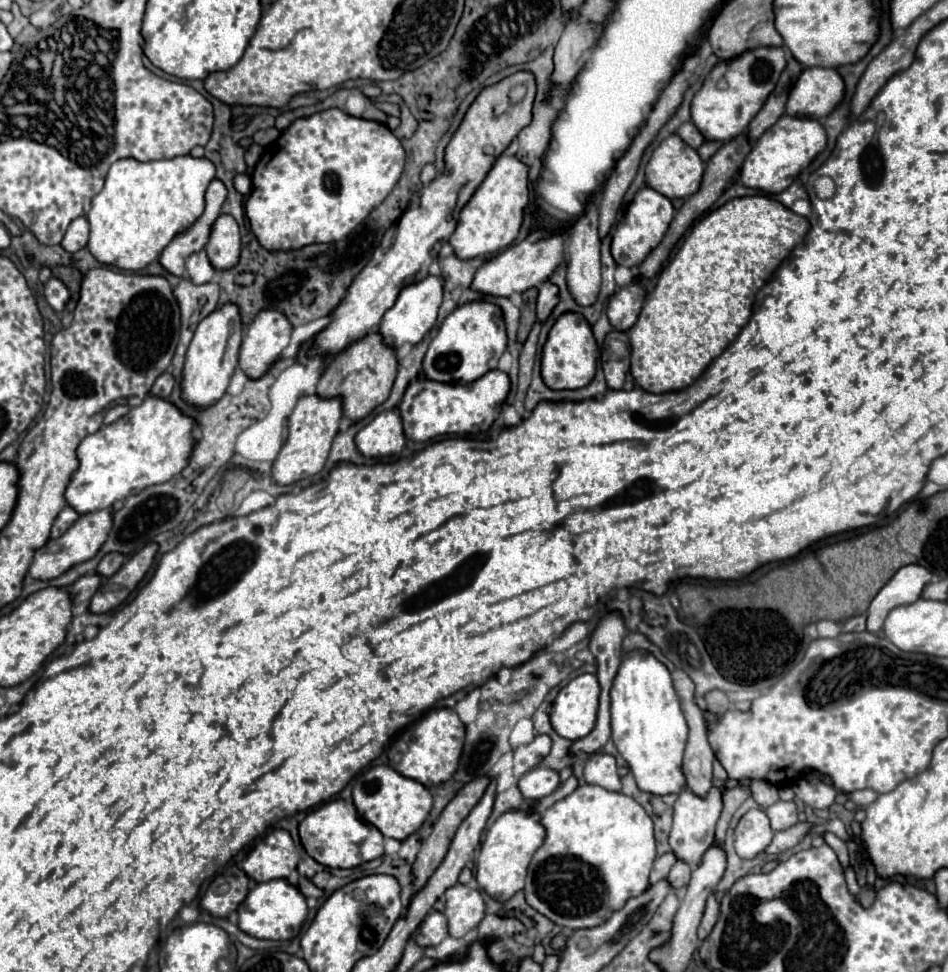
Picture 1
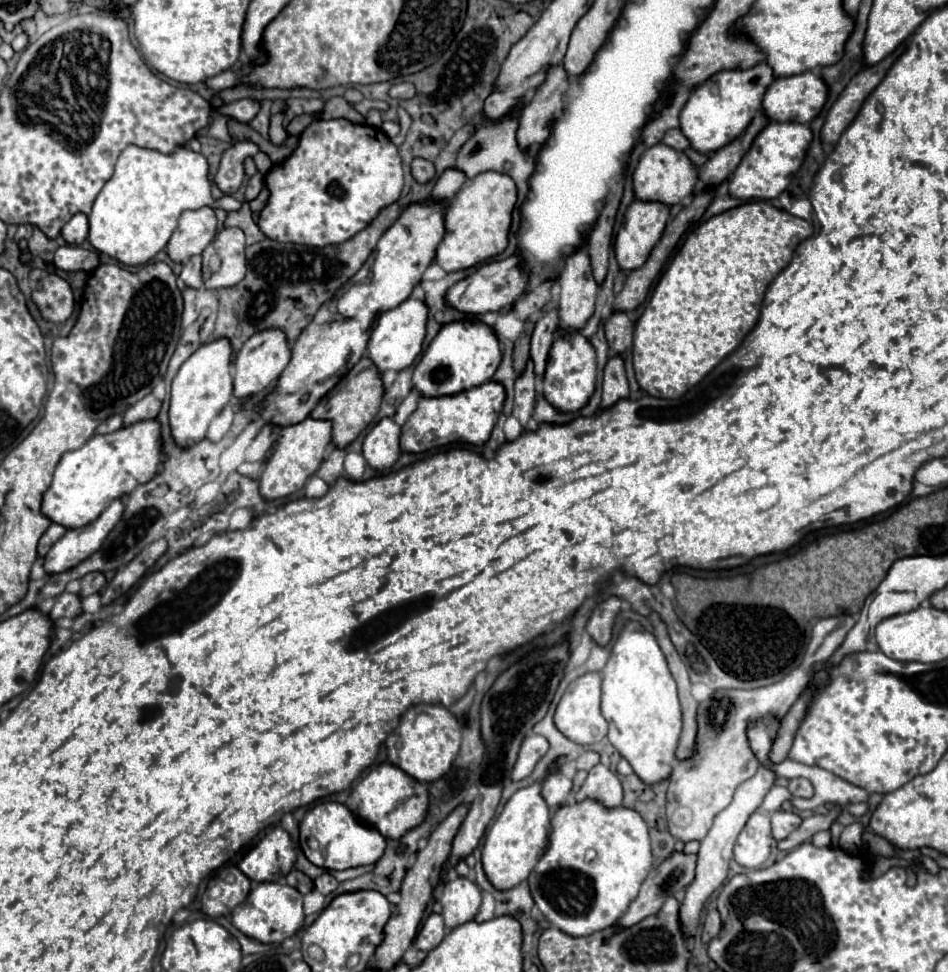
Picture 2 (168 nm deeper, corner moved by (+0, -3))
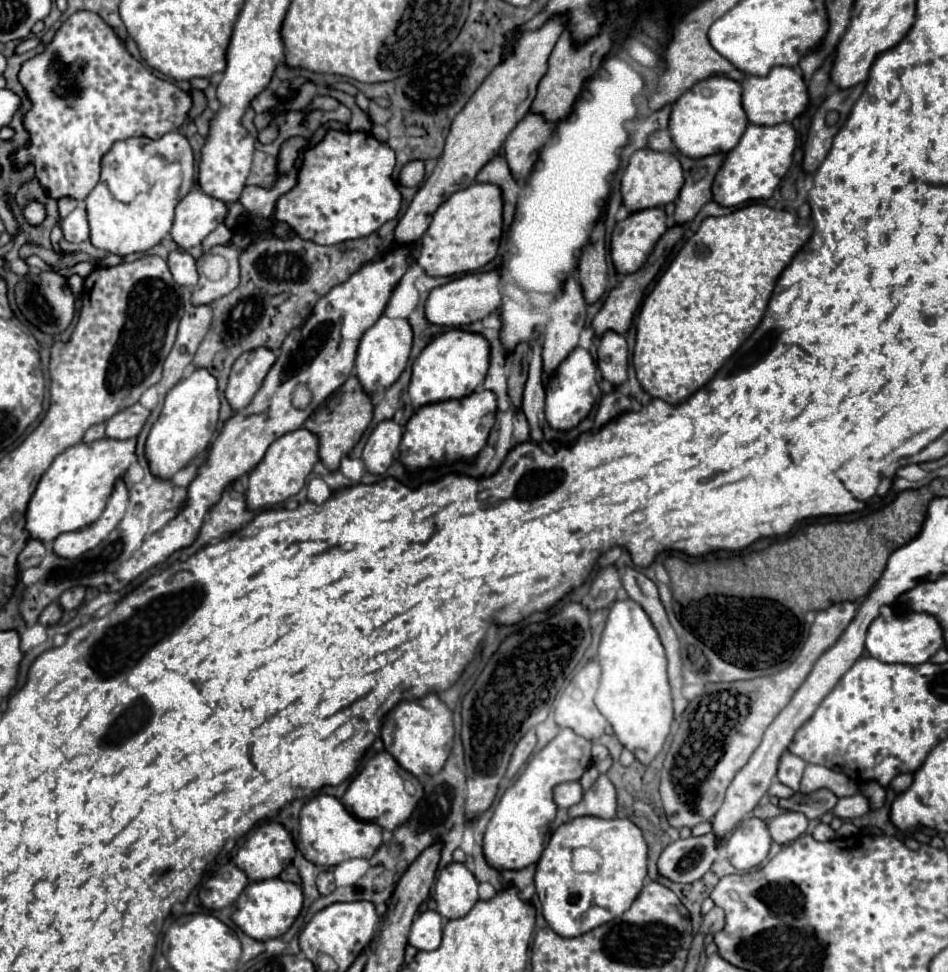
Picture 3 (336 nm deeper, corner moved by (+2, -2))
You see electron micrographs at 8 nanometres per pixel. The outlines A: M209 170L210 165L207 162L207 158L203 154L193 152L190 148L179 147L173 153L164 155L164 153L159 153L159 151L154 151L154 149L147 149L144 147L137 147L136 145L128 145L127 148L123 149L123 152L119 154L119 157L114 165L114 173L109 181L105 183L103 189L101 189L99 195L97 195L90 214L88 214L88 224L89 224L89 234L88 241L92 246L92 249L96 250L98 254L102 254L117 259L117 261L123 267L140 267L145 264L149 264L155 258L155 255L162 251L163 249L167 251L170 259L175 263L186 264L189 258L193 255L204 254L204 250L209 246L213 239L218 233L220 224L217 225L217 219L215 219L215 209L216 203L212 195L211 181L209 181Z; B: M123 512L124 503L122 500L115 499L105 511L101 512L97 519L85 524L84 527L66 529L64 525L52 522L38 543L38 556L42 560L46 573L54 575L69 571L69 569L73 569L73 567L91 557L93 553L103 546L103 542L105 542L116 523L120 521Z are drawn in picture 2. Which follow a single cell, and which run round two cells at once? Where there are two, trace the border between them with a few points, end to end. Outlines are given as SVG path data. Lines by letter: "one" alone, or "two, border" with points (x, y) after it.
A: two, border (214, 208), (201, 206), (186, 209), (178, 217), (176, 226), (166, 242), (166, 249)
B: two, border (67, 529), (53, 544), (41, 559)

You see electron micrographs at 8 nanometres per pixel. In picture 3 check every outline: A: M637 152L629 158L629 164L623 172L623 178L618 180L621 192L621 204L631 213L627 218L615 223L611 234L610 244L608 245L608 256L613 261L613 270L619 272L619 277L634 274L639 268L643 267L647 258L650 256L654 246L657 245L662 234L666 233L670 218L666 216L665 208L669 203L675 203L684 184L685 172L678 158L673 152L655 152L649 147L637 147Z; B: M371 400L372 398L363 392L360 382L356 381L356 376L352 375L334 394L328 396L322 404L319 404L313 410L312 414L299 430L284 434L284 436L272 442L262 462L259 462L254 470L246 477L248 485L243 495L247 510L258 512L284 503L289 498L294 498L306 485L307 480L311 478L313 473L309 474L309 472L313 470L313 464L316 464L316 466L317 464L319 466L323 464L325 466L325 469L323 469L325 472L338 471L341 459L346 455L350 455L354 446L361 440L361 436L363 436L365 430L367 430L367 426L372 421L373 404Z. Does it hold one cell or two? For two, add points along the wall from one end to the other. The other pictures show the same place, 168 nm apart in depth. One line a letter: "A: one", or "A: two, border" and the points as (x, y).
A: two, border (663, 207), (655, 206), (631, 213)
B: two, border (302, 427), (308, 429), (316, 438), (319, 463)

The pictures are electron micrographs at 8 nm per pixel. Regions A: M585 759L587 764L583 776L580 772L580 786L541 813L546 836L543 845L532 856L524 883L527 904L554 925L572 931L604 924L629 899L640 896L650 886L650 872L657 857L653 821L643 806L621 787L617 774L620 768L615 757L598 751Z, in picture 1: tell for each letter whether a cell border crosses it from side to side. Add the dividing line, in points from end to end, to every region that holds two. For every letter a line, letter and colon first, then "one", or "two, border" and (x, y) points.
A: two, border (581, 782), (600, 785), (612, 791), (624, 791)

